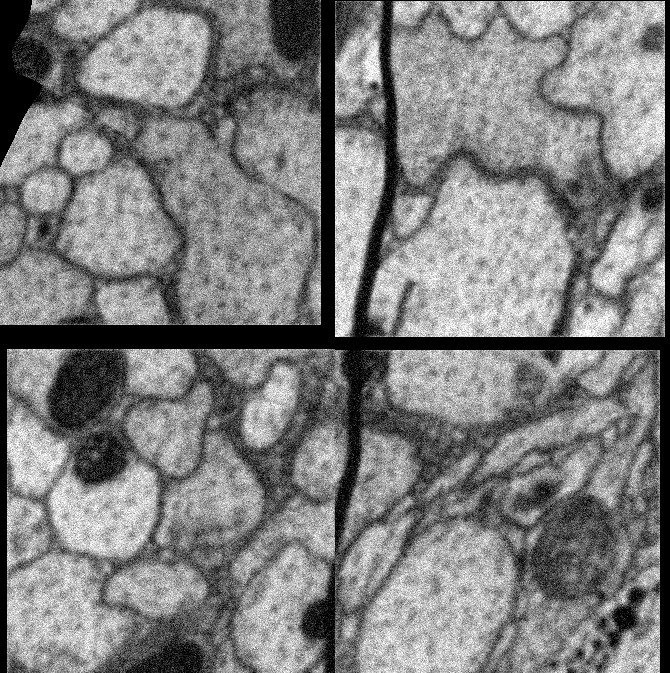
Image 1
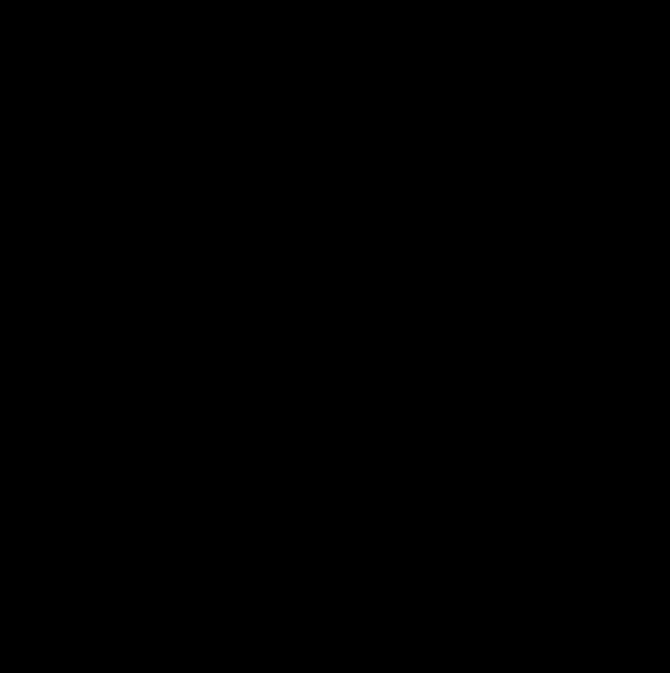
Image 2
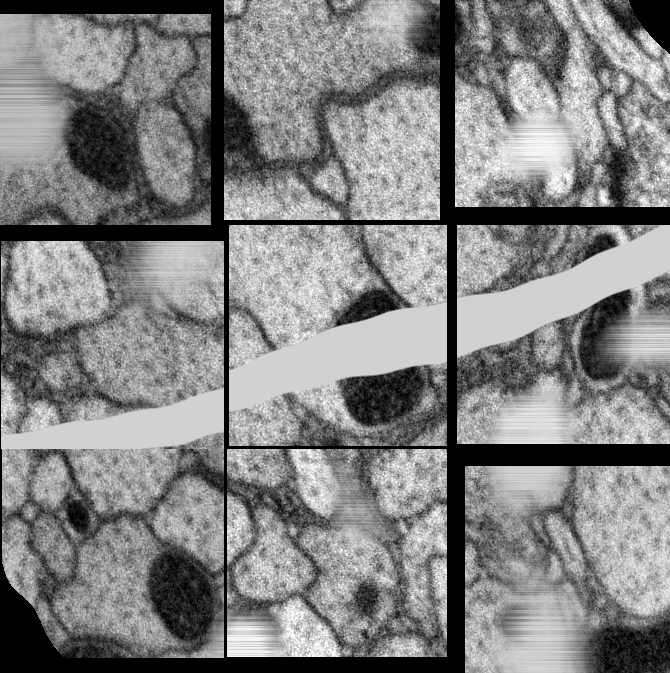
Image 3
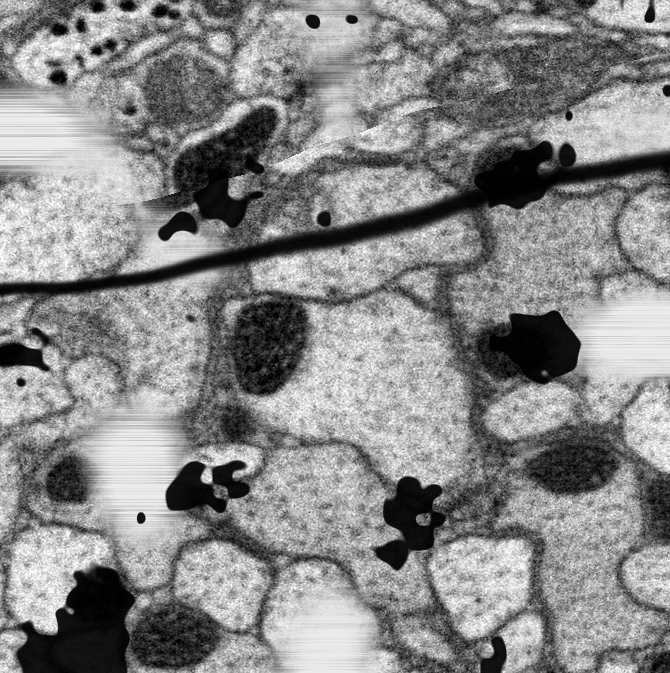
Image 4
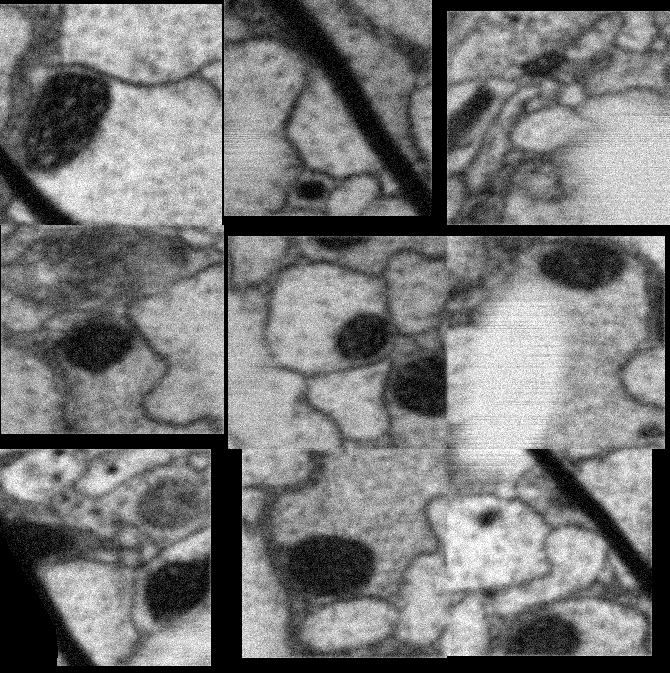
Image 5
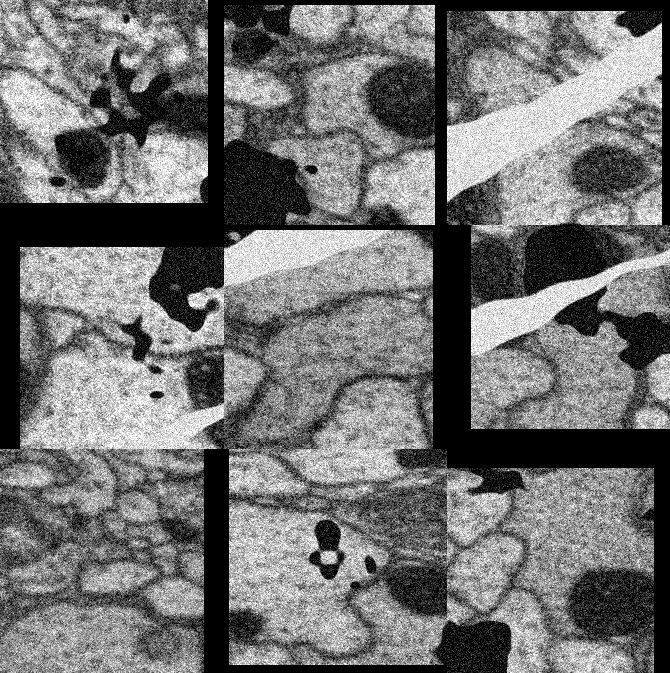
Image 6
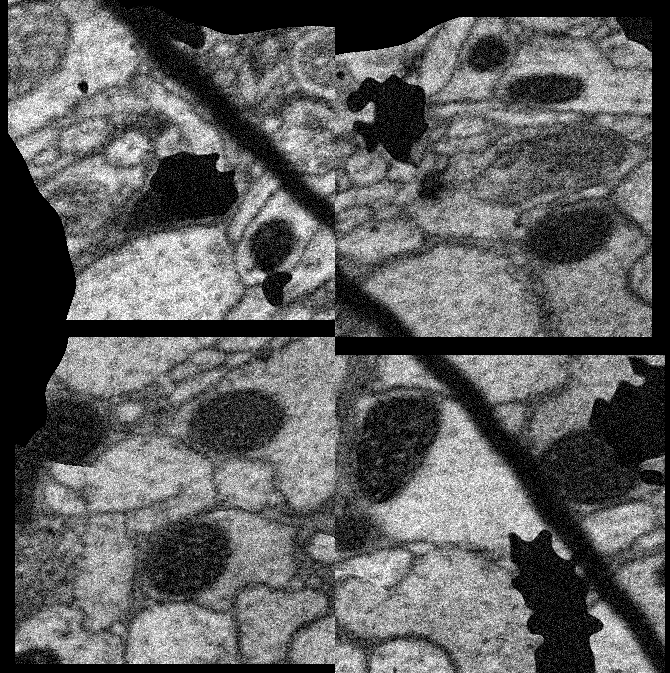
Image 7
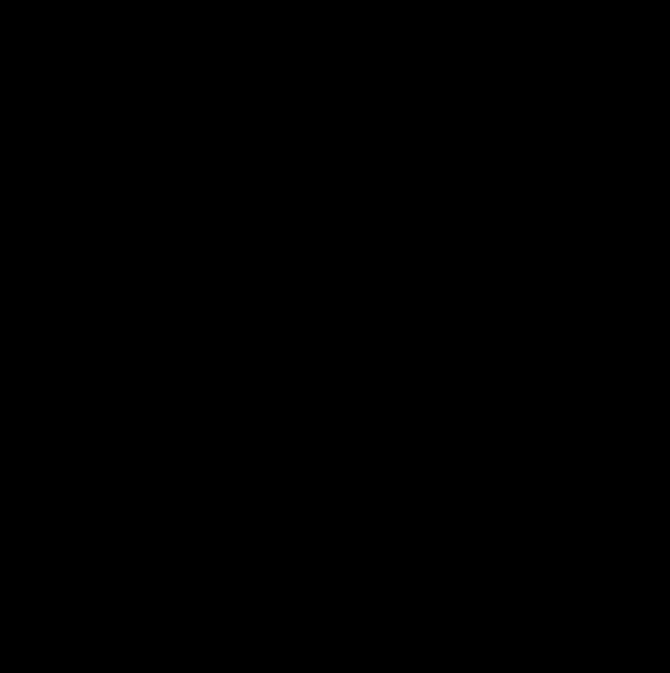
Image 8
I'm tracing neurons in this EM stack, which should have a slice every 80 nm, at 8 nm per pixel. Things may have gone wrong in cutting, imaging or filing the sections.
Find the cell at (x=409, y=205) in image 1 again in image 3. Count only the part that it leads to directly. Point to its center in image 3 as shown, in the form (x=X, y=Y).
(x=329, y=181)

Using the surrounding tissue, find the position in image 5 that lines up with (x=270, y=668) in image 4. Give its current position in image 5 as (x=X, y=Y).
(x=289, y=171)

